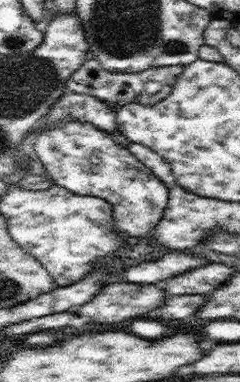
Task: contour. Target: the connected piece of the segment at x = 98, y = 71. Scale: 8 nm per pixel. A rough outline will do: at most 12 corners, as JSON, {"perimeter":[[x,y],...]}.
{"perimeter":[[85,60],[66,84],[116,111],[169,96],[185,66],[117,73]]}

